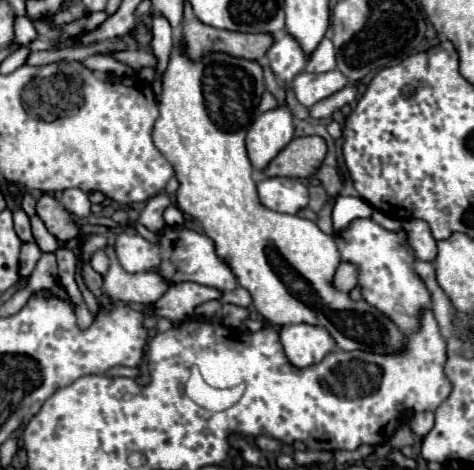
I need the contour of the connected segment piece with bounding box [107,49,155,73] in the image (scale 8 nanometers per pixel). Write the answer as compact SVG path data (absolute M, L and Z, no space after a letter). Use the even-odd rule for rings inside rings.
M123 49L123 51L111 51L107 55L125 63L125 65L129 65L133 69L133 73L141 71L143 67L155 65L155 57L149 51L143 51L143 49Z

